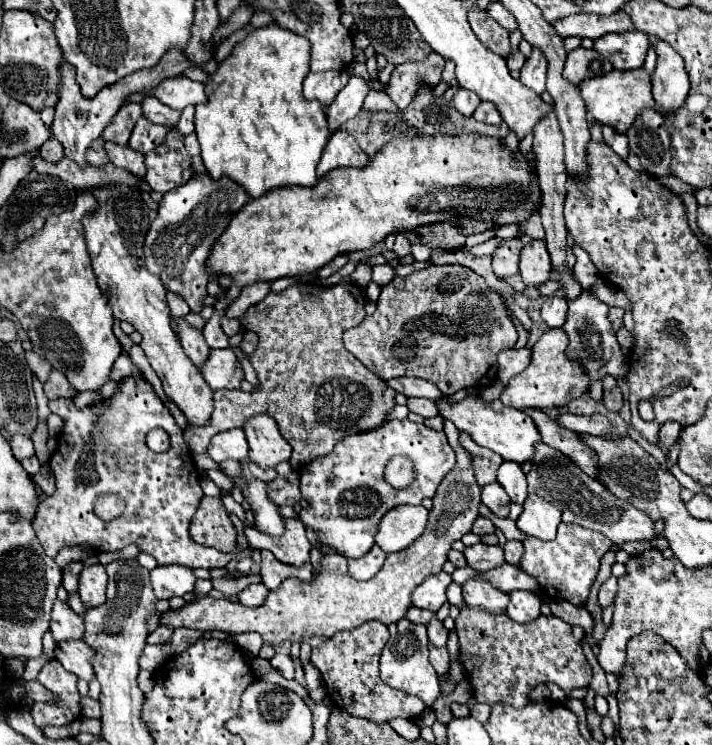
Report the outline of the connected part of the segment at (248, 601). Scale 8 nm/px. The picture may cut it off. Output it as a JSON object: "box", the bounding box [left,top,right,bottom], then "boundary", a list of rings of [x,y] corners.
{"box":[238,583,268,607],"boundary":[[[256,583],[256,585],[250,585],[246,587],[240,595],[238,595],[238,601],[246,607],[260,607],[264,601],[266,601],[266,595],[268,595],[268,589],[262,585],[262,583]]]}

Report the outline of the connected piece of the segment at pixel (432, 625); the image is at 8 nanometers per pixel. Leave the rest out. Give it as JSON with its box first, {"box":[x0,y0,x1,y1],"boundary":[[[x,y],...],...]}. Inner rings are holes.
{"box":[426,617,448,647],"boundary":[[[432,617],[432,621],[426,625],[428,629],[428,639],[436,645],[436,647],[446,647],[446,639],[448,639],[448,631],[444,629],[442,621],[438,617]]]}

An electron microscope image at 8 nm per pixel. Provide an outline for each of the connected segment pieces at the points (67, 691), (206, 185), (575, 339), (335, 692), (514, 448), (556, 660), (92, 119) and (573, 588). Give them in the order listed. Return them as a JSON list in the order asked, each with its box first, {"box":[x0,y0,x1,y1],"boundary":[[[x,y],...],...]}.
[{"box":[30,659,80,729],"boundary":[[[54,659],[42,667],[42,671],[38,673],[38,681],[58,697],[58,701],[52,701],[52,703],[32,705],[30,715],[34,717],[34,723],[40,729],[46,725],[62,727],[80,717],[80,695],[76,689],[78,677],[74,677],[74,673],[68,673]]]},{"box":[144,173,250,311],"boundary":[[[208,173],[194,175],[188,183],[168,191],[160,203],[158,217],[152,221],[144,243],[144,255],[148,271],[156,273],[168,291],[174,291],[186,299],[192,311],[202,309],[202,297],[206,295],[206,283],[210,279],[206,261],[212,245],[226,231],[232,217],[250,201],[250,195],[242,185],[230,177],[212,179]]]},{"box":[564,291,630,381],"boundary":[[[582,291],[576,299],[568,301],[568,319],[564,323],[564,331],[570,339],[570,357],[578,359],[580,365],[588,371],[590,381],[602,379],[606,373],[612,377],[624,377],[630,369],[630,361],[622,355],[616,335],[612,331],[612,323],[608,321],[608,305],[596,299],[596,295]]]},{"box":[312,621,426,723],"boundary":[[[368,621],[352,631],[338,633],[336,637],[332,637],[332,641],[324,641],[324,645],[312,649],[312,665],[320,669],[326,693],[336,707],[342,707],[348,713],[374,723],[386,723],[394,717],[414,719],[426,709],[426,705],[418,697],[400,693],[380,679],[378,659],[388,639],[388,627],[380,625],[380,621]]]},{"box":[436,395,540,463],"boundary":[[[468,395],[464,401],[450,403],[448,397],[440,397],[440,399],[436,399],[436,407],[438,407],[438,413],[442,419],[452,421],[458,427],[458,431],[468,433],[476,445],[496,451],[506,461],[516,461],[516,463],[530,461],[534,443],[540,441],[540,433],[536,431],[534,421],[518,409],[504,407],[498,399],[492,403],[486,403],[480,397]]]},{"box":[454,603,592,709],"boundary":[[[464,603],[454,623],[456,623],[454,629],[458,633],[458,643],[460,643],[460,663],[472,685],[472,697],[476,699],[476,703],[486,703],[490,707],[496,703],[504,703],[520,709],[528,705],[528,693],[540,683],[556,683],[558,687],[564,689],[566,695],[572,689],[590,685],[592,669],[584,657],[582,645],[572,637],[572,627],[554,615],[548,615],[548,617],[540,615],[536,621],[520,625],[512,621],[506,613],[492,615],[482,607],[470,607]]]},{"box":[52,49,190,165],"boundary":[[[170,49],[160,59],[160,63],[156,67],[152,67],[152,69],[140,69],[138,73],[132,73],[132,75],[120,79],[116,85],[110,85],[108,89],[102,89],[96,99],[88,101],[88,99],[80,97],[80,87],[76,85],[76,79],[72,75],[72,67],[68,63],[64,63],[62,65],[62,83],[60,83],[60,103],[56,105],[56,117],[54,117],[54,123],[52,123],[52,133],[62,143],[66,157],[84,165],[86,163],[84,161],[84,149],[88,149],[88,145],[92,143],[92,139],[98,139],[102,135],[104,127],[118,113],[118,109],[124,103],[124,99],[130,93],[138,93],[138,91],[146,91],[146,89],[156,87],[166,77],[168,67],[172,67],[172,69],[180,67],[180,73],[182,73],[184,69],[190,67],[190,61],[188,61],[188,57],[186,57],[186,53],[182,49],[180,51],[178,49]]]},{"box":[520,523,612,605],"boundary":[[[560,523],[558,525],[558,535],[554,541],[540,541],[536,537],[526,537],[524,539],[524,555],[520,561],[520,569],[540,581],[540,587],[556,597],[570,601],[572,605],[584,605],[588,599],[590,585],[596,579],[598,567],[600,567],[600,557],[610,551],[612,541],[608,541],[600,533],[592,533],[584,527],[578,525],[568,525]]]}]

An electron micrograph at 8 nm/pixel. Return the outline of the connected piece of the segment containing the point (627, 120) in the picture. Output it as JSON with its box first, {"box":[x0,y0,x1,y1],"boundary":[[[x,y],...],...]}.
{"box":[580,67,660,133],"boundary":[[[644,67],[632,69],[632,71],[610,71],[600,77],[592,77],[588,81],[582,81],[580,85],[582,97],[586,101],[588,111],[592,117],[602,123],[618,129],[620,133],[626,133],[634,119],[644,111],[644,109],[660,109],[658,103],[654,103],[652,91],[650,91],[650,75],[646,73]]]}

